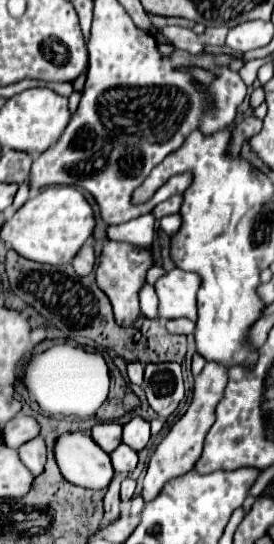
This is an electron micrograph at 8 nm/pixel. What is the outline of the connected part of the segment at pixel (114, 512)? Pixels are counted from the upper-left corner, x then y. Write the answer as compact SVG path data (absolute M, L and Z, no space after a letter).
M115 475L111 485L107 487L107 495L105 495L105 513L103 513L103 525L109 525L111 521L117 521L121 517L121 509L119 509L119 485L123 481L123 475Z

